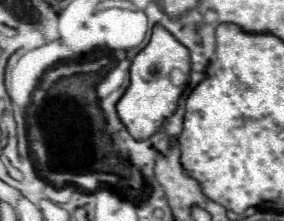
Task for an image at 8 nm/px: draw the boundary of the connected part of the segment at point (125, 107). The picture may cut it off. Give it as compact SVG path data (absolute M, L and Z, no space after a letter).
M154 26L150 44L132 60L130 86L116 106L120 120L136 140L152 136L164 124L164 120L176 110L176 100L180 98L182 90L170 82L172 70L190 74L188 48L184 48L164 26Z

